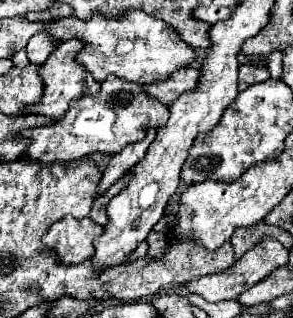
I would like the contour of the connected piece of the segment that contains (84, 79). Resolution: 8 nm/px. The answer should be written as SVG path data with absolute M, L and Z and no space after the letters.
M69 40L69 42L61 44L55 52L49 54L45 64L39 68L39 76L43 80L45 94L43 94L43 100L39 100L39 104L27 108L31 114L41 114L51 120L61 120L73 98L83 98L83 96L91 96L91 94L99 92L99 84L91 78L91 74L83 66L79 66L75 62L75 52L81 50L81 46L83 44L79 40Z

